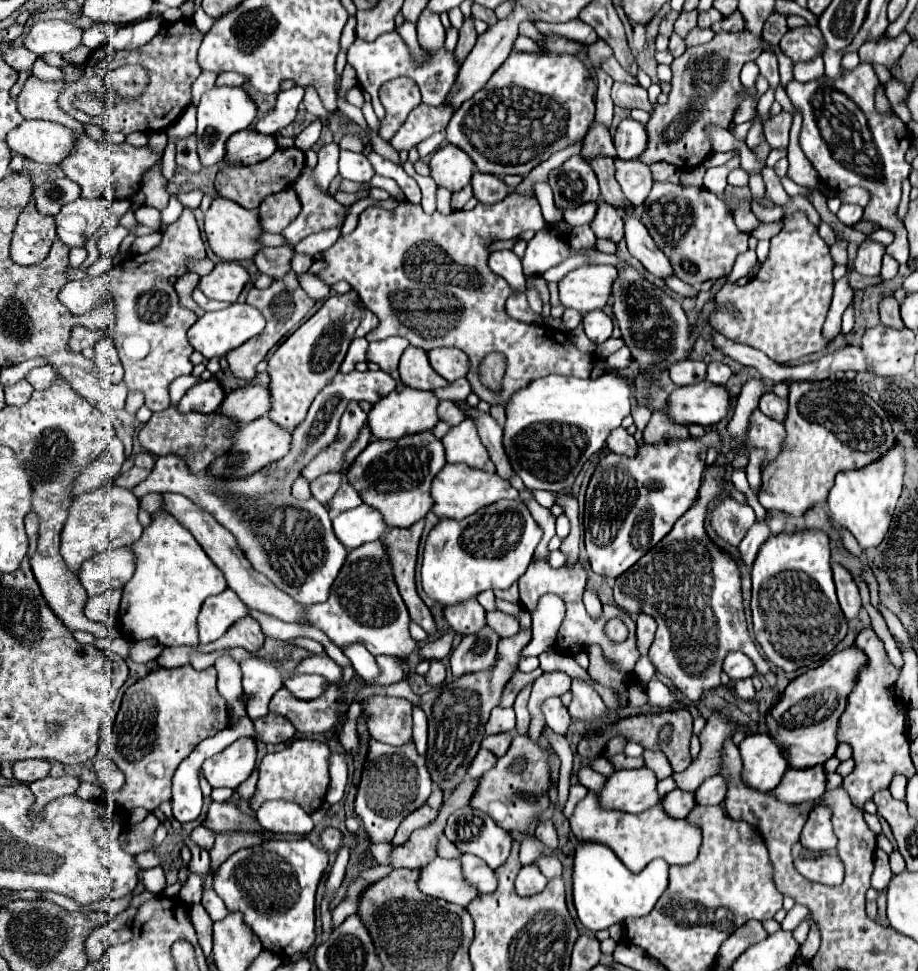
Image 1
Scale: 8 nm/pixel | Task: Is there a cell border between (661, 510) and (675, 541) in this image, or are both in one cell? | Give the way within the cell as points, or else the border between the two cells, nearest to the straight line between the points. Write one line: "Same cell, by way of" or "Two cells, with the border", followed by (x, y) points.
Two cells, with the border (641, 560), (642, 556), (646, 555), (646, 552), (649, 552), (662, 538), (665, 538), (672, 531), (674, 524), (694, 504)

